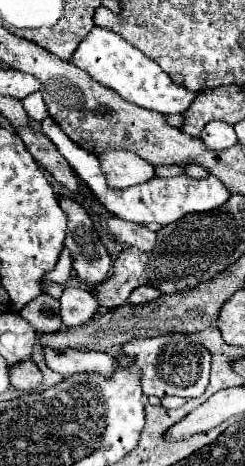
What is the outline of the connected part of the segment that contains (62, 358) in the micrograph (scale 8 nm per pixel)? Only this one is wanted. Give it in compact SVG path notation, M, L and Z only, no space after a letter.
M50 347L42 349L46 365L60 373L62 377L70 377L74 373L100 373L108 375L116 369L114 359L102 351L80 351L80 349L64 349L54 351Z

